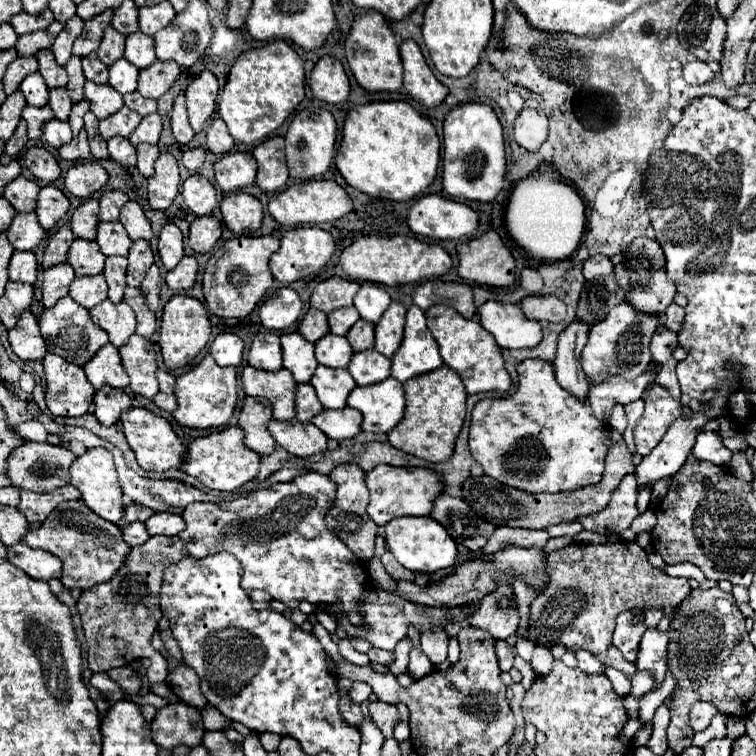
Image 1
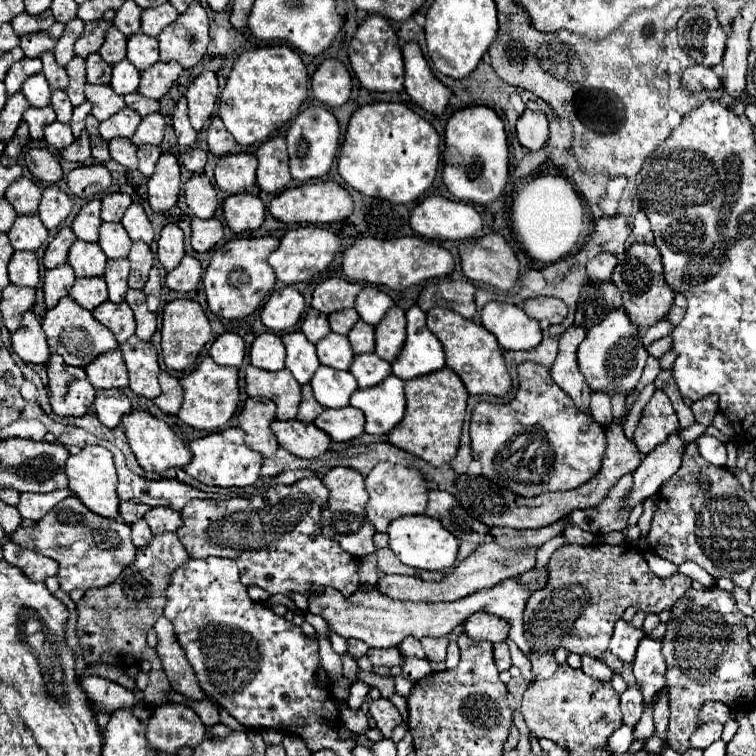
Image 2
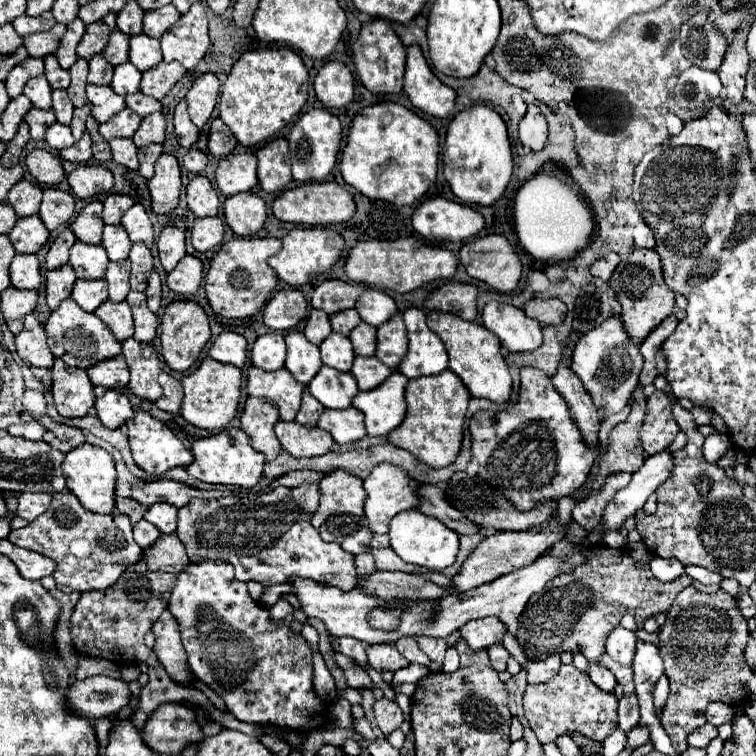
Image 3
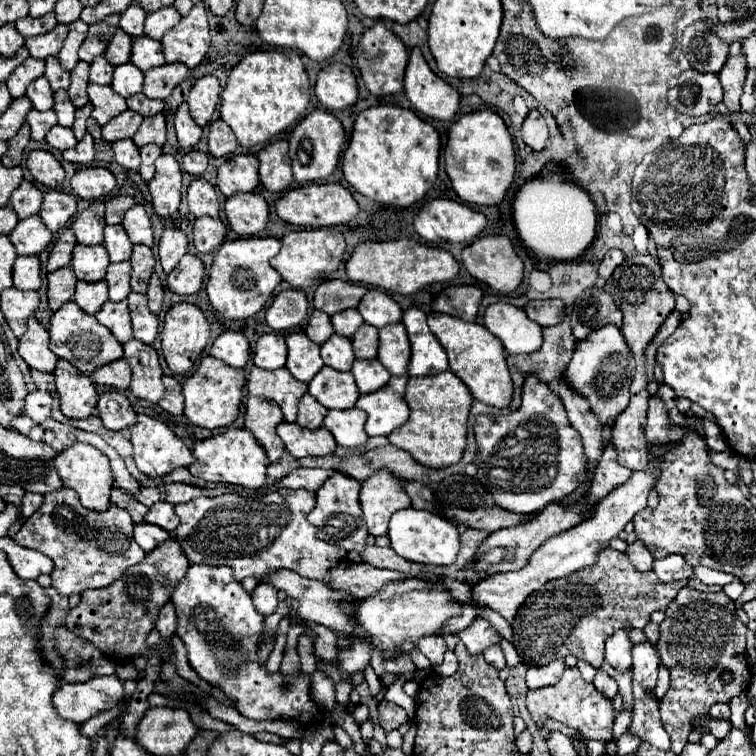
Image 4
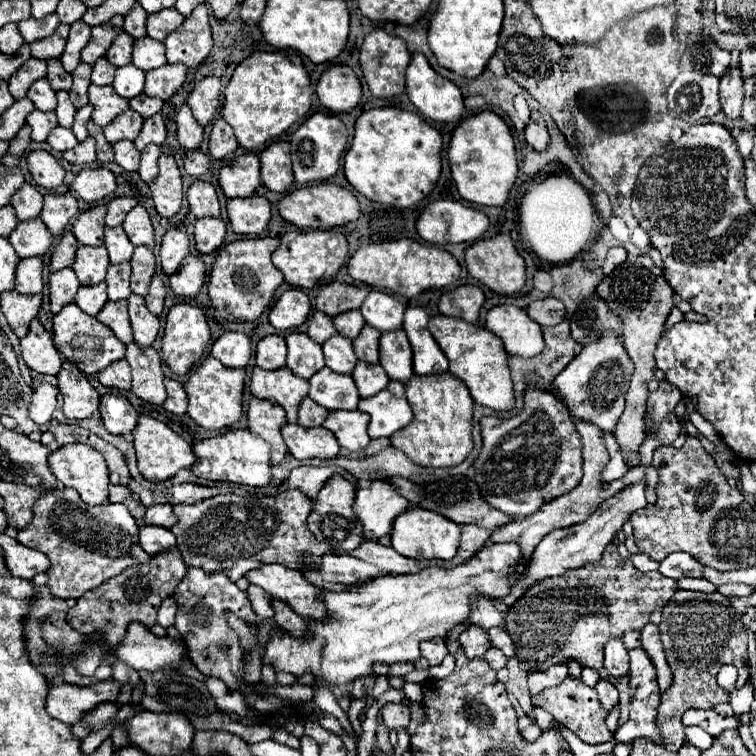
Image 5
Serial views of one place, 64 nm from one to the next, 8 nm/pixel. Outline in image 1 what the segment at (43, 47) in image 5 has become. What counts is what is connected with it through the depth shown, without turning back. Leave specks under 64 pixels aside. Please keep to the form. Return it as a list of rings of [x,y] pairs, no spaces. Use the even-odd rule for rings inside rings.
[[[52,22],[46,30],[18,36],[18,42],[16,42],[16,52],[18,52],[18,56],[34,56],[38,50],[50,48],[52,42],[56,40],[56,36],[58,36],[62,30],[64,30],[64,24],[62,24],[62,22]]]

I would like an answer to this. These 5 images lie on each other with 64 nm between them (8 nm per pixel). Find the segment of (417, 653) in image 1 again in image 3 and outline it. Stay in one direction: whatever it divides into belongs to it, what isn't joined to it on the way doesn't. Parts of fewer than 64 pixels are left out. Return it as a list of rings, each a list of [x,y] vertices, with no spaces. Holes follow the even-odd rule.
[[[410,664],[404,670],[394,672],[394,684],[418,682],[422,676],[426,676],[430,670],[428,666],[420,666],[420,664]]]

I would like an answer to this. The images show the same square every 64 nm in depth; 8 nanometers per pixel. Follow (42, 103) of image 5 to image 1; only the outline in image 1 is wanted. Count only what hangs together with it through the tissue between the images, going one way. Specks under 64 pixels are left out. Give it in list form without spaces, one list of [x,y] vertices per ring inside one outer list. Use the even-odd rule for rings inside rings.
[[[32,72],[22,80],[20,92],[26,96],[26,102],[32,106],[48,104],[48,86],[44,84],[44,80],[38,72]]]

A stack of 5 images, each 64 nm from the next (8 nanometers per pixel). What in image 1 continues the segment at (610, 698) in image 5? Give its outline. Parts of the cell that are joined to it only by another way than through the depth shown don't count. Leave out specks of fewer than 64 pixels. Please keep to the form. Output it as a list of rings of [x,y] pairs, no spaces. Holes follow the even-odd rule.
[[[576,652],[576,660],[578,660],[578,668],[584,672],[604,672],[604,664],[600,660],[596,660],[590,652]]]

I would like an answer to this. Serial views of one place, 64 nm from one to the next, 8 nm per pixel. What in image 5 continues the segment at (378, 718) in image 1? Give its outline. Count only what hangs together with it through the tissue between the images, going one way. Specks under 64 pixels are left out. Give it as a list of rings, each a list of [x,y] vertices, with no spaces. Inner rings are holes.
[[[386,704],[380,710],[382,722],[386,728],[398,728],[398,726],[408,726],[410,722],[410,710],[404,704]]]

